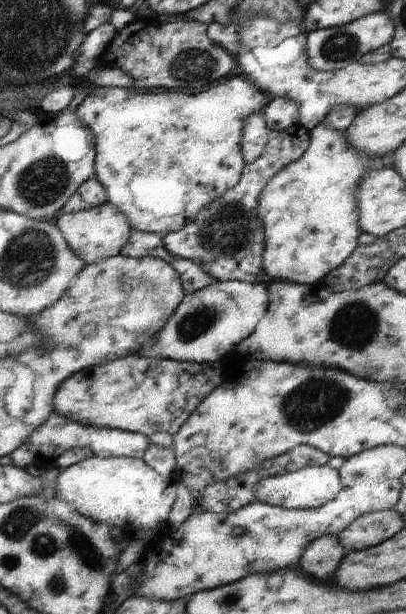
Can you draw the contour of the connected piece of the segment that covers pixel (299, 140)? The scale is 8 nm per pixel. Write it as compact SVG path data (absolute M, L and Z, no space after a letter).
M299 123L283 129L271 130L262 155L249 164L244 164L240 181L236 187L226 191L222 197L206 205L192 223L180 231L167 233L163 237L164 249L172 255L200 265L214 280L261 283L263 271L264 227L256 215L258 197L268 181L286 165L298 161L309 146L309 131Z

